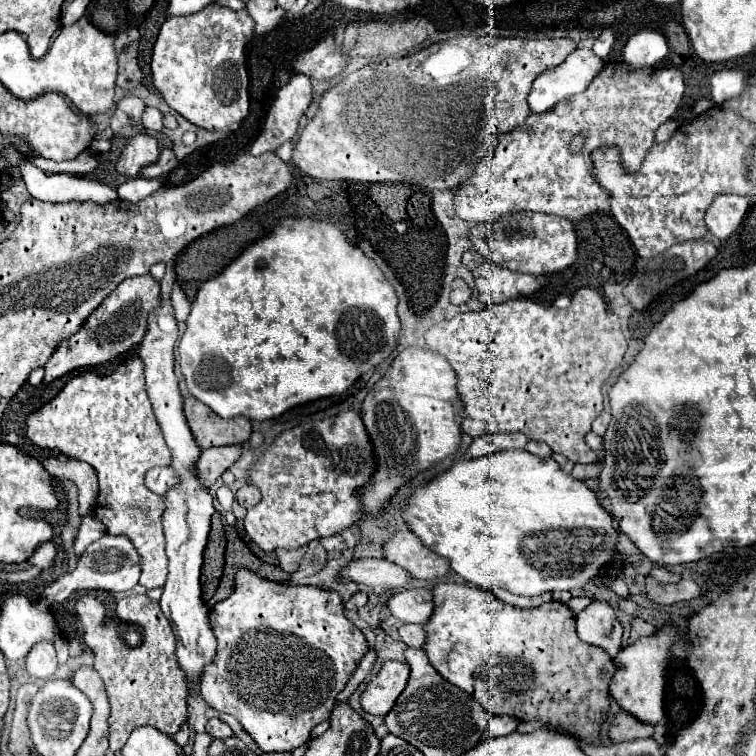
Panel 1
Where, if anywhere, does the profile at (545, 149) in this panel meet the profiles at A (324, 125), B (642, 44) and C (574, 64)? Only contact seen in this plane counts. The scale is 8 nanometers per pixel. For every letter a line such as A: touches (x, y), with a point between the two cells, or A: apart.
A: touches (492, 149)
B: touches (629, 66)
C: touches (571, 96)

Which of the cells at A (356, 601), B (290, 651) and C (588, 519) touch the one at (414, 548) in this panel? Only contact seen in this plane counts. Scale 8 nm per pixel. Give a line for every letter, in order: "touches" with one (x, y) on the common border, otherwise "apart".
A: apart
B: apart
C: touches (429, 548)

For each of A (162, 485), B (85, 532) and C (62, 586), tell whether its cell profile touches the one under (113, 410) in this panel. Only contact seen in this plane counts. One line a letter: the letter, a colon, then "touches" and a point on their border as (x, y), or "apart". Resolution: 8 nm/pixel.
A: touches (145, 483)
B: touches (100, 521)
C: touches (133, 548)

